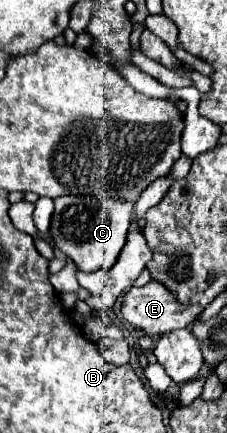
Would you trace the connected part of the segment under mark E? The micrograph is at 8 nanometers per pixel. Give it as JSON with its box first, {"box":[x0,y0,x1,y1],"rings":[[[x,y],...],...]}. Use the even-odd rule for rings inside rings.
{"box":[120,280,204,336],"rings":[[[152,280],[142,288],[130,288],[130,292],[126,292],[126,296],[122,300],[120,312],[126,322],[130,322],[132,326],[138,326],[146,336],[162,336],[164,332],[172,332],[172,330],[194,324],[198,320],[198,316],[204,312],[204,308],[198,304],[192,304],[192,306],[180,304],[170,290],[166,290],[164,286],[160,286]]]}

